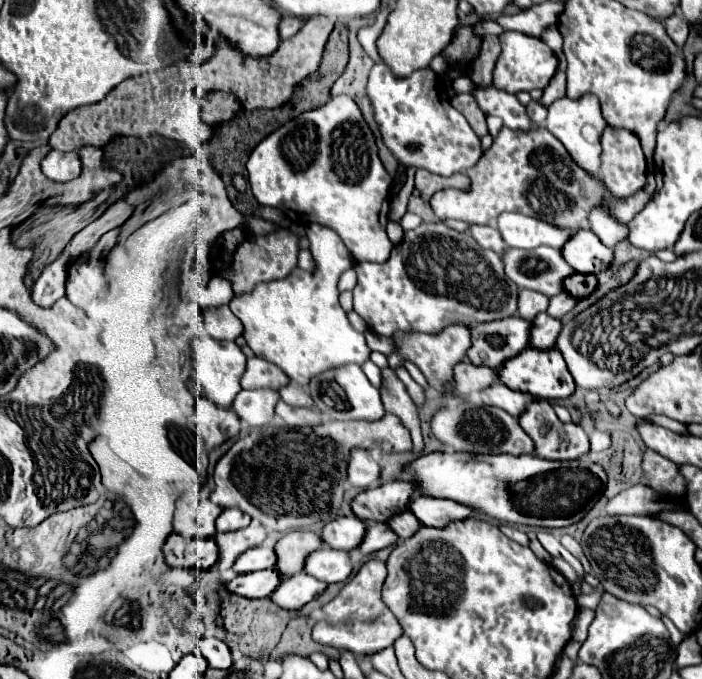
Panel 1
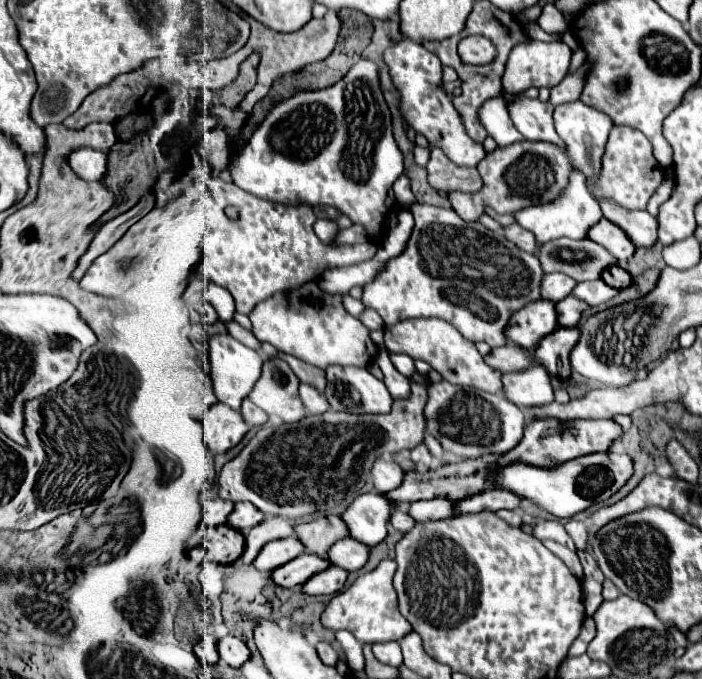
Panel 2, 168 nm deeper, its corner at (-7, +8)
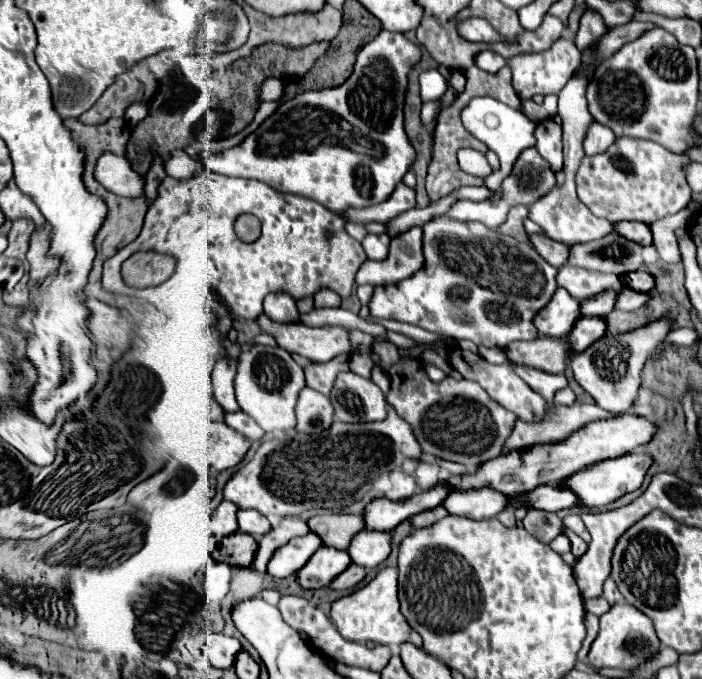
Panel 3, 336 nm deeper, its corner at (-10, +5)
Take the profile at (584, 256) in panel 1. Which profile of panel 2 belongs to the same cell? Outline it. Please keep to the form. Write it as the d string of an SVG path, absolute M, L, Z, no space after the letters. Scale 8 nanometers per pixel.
M605 217L597 225L593 225L593 229L589 231L589 237L593 241L599 241L599 245L607 245L607 249L615 253L617 261L627 261L635 253L635 245L627 237L627 233Z

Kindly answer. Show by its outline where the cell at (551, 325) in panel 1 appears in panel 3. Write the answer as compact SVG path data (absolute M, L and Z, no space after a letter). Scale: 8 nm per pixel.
M606 290L582 300L582 316L606 316L614 308L614 296L614 290Z

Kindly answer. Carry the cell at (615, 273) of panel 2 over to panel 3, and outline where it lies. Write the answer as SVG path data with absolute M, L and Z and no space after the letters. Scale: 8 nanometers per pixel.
M638 270L638 272L632 272L632 274L626 274L626 276L620 276L622 284L626 288L632 288L636 292L650 292L652 286L654 286L654 278L644 272L644 270Z

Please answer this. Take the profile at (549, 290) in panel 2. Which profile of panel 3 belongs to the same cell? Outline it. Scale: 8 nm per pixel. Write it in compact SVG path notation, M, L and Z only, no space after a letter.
M562 266L558 270L558 286L566 288L576 300L582 300L602 290L620 288L622 282L614 274L600 274L600 272L574 268L574 266Z

